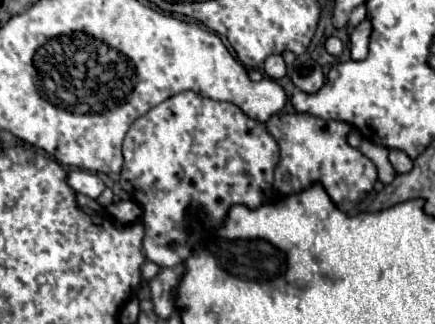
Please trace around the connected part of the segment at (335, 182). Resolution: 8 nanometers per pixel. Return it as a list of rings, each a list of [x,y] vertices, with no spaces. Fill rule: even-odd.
[[[306,113],[274,115],[266,121],[266,129],[280,145],[280,165],[276,167],[274,189],[280,195],[298,193],[320,181],[326,187],[330,199],[344,211],[362,201],[362,197],[374,187],[378,179],[376,165],[358,149],[346,143],[350,125],[344,121],[324,121]]]

